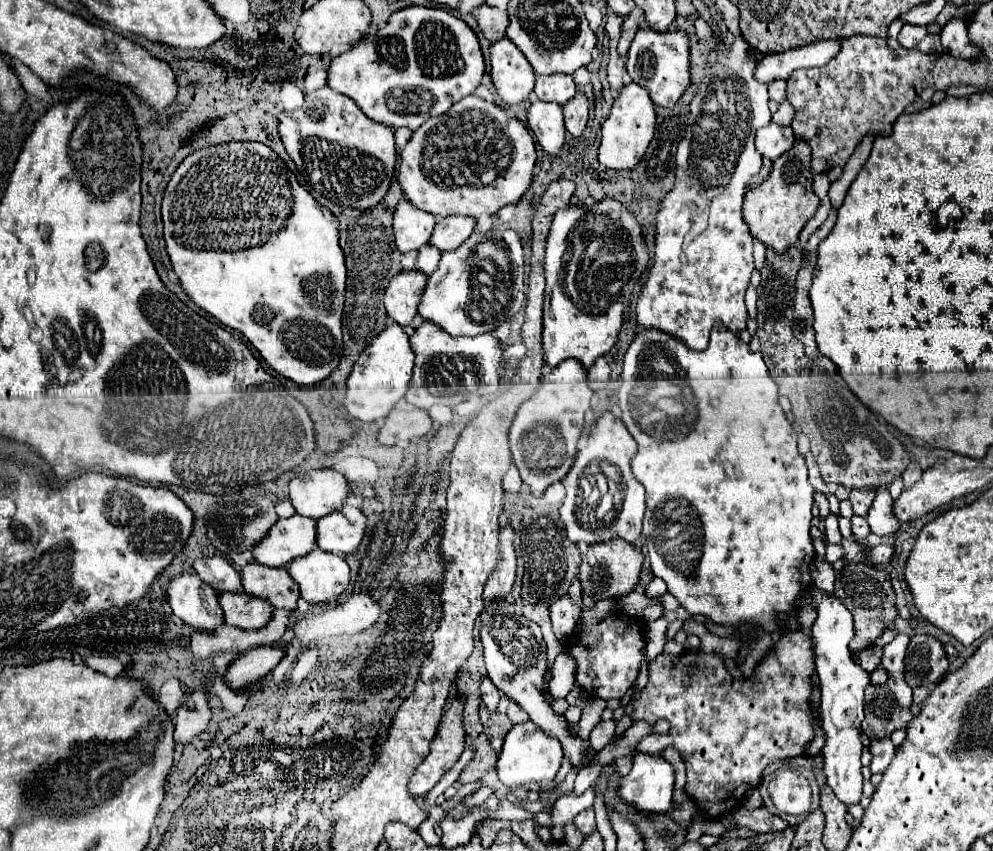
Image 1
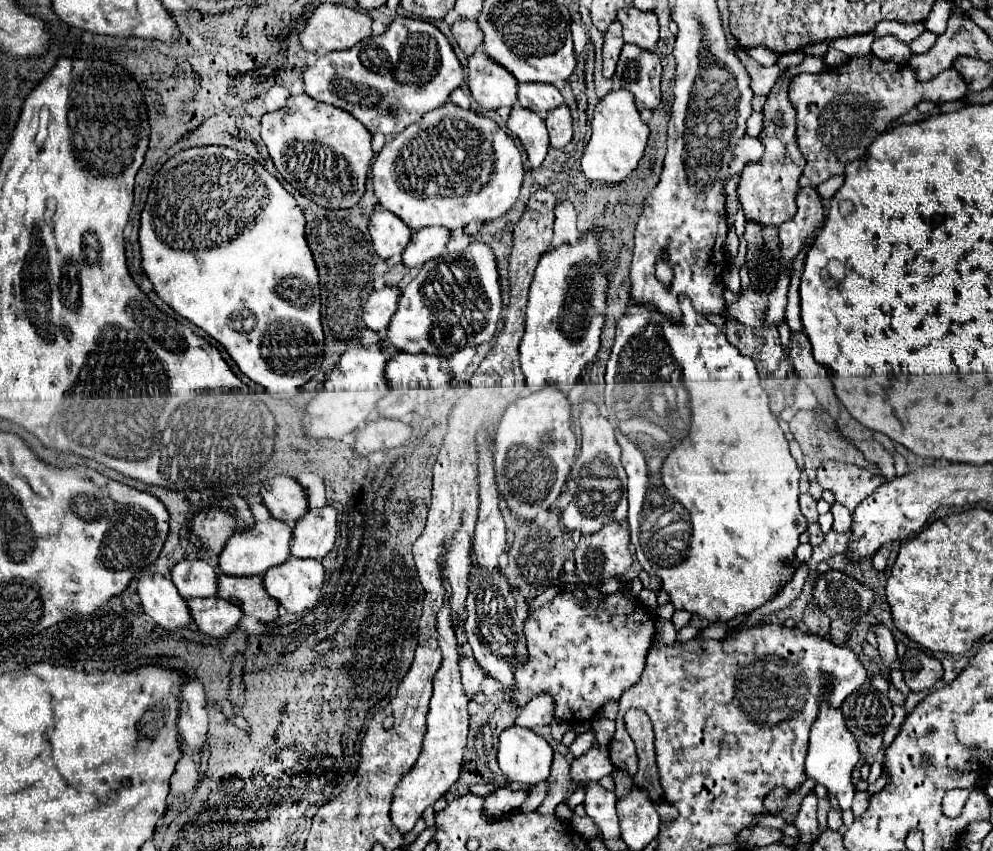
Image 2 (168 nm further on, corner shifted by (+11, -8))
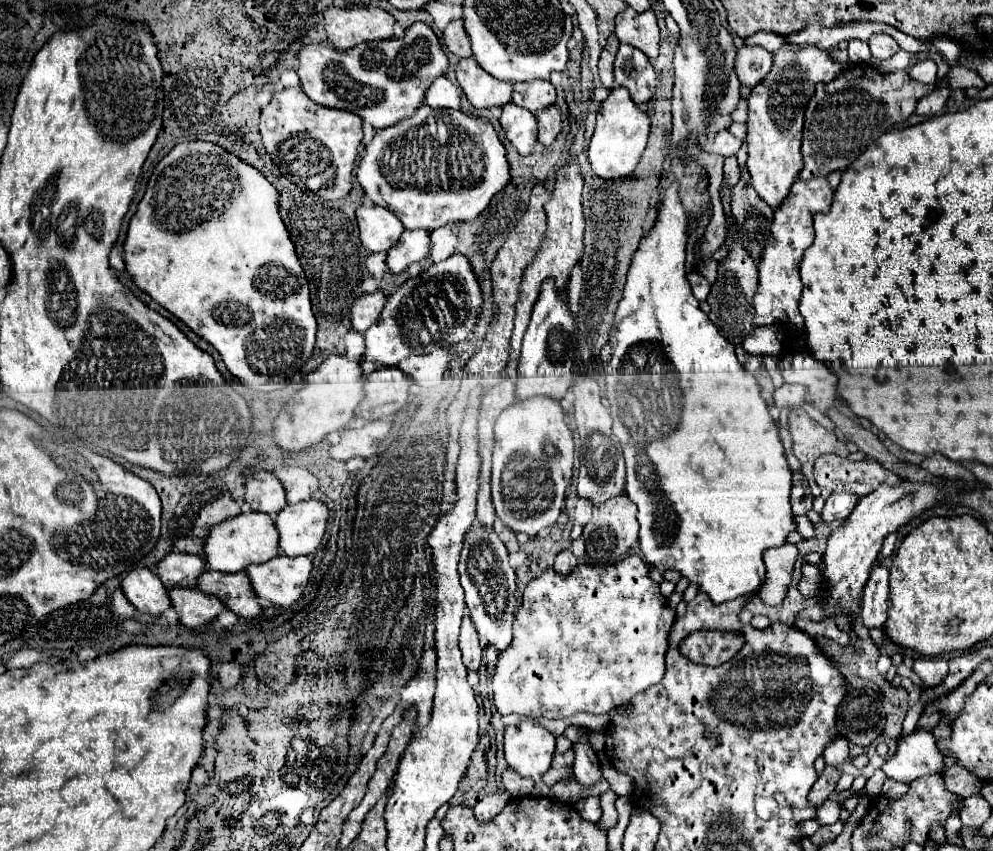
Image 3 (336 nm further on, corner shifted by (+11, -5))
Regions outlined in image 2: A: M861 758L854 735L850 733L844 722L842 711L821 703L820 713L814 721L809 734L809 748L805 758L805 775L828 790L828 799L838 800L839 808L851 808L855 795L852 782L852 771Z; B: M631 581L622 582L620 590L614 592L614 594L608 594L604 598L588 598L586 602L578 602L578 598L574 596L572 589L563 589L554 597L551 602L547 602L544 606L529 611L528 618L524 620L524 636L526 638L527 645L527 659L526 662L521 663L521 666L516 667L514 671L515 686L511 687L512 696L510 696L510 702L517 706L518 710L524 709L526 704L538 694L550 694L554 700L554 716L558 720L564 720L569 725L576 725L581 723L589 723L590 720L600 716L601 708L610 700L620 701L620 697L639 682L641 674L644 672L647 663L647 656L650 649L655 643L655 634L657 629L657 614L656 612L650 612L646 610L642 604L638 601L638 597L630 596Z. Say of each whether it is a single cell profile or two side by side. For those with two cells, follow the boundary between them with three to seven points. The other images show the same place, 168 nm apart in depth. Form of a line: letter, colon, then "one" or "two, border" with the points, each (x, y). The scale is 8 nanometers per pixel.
A: one
B: one

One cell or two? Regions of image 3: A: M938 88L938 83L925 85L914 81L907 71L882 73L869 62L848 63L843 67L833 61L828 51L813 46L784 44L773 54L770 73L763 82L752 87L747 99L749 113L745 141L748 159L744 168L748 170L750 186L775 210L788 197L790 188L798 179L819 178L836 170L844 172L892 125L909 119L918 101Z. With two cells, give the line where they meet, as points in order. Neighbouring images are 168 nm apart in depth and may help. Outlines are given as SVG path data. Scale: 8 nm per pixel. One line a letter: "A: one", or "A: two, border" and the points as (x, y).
A: two, border (844, 67), (829, 81), (818, 82), (804, 107), (800, 142), (803, 165), (799, 178)

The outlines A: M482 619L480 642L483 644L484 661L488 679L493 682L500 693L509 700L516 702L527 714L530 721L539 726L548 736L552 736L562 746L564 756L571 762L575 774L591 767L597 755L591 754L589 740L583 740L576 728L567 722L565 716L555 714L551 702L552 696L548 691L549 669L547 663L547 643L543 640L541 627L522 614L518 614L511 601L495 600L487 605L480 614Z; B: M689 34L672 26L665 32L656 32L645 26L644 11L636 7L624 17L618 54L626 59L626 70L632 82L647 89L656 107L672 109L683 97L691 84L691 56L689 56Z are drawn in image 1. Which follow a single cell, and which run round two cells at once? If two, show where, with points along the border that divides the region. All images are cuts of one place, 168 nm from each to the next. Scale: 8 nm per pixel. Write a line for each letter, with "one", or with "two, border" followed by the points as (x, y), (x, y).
A: one
B: two, border (644, 26), (634, 34), (625, 57)

